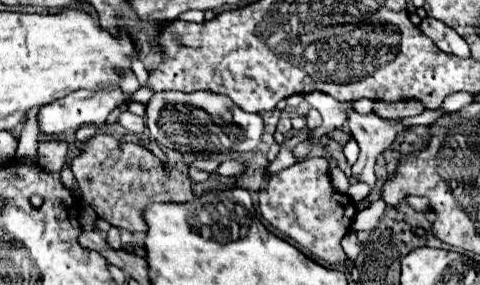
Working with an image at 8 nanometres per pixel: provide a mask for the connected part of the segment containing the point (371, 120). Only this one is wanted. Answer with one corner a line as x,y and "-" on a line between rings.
353,109
347,111
347,123
349,123
351,135
357,139
361,147
359,159
351,169
353,177
361,183
367,183
373,189
375,187
373,165
377,155
381,155
397,139
397,135
409,127
405,127
399,121
377,117
375,113
359,115

